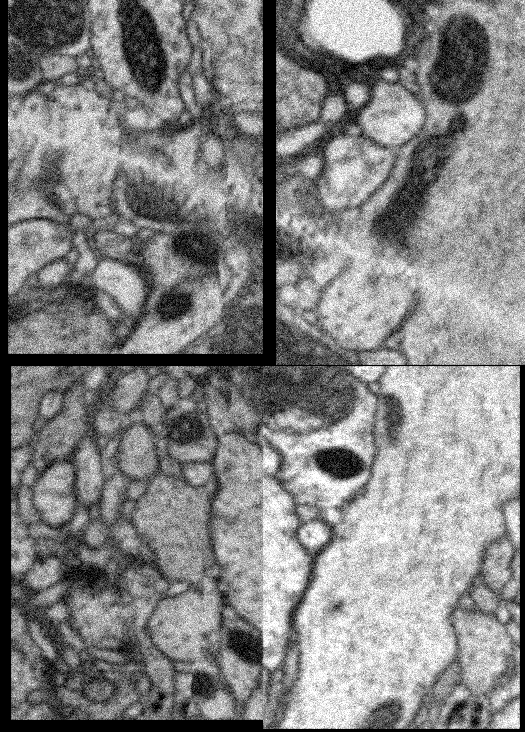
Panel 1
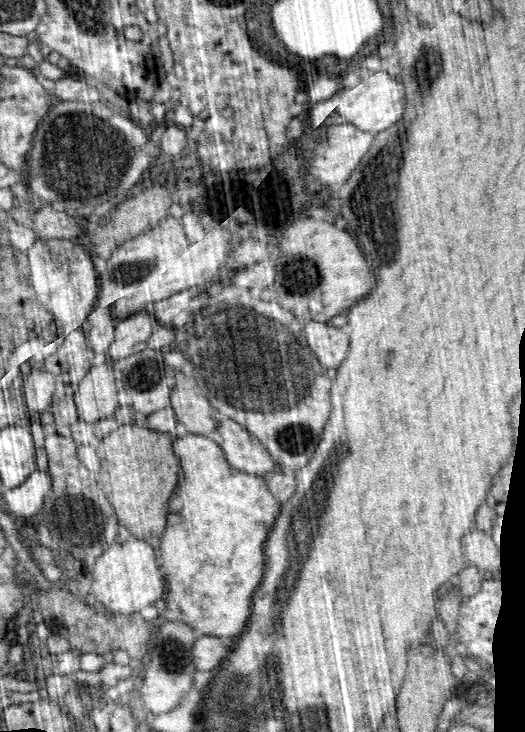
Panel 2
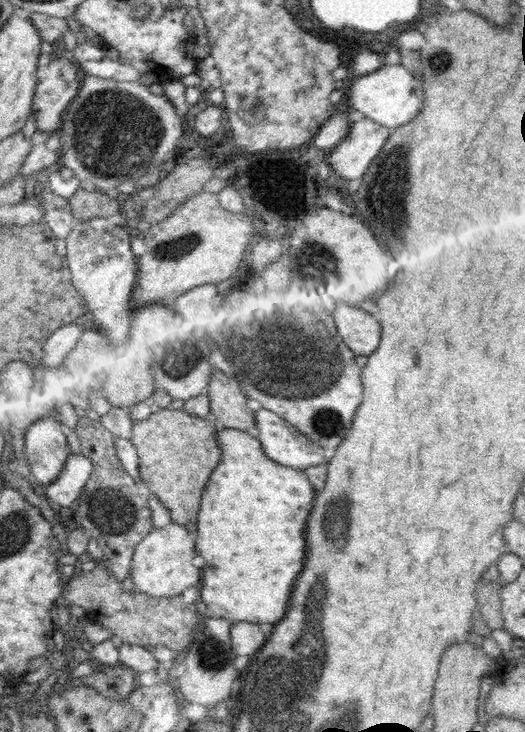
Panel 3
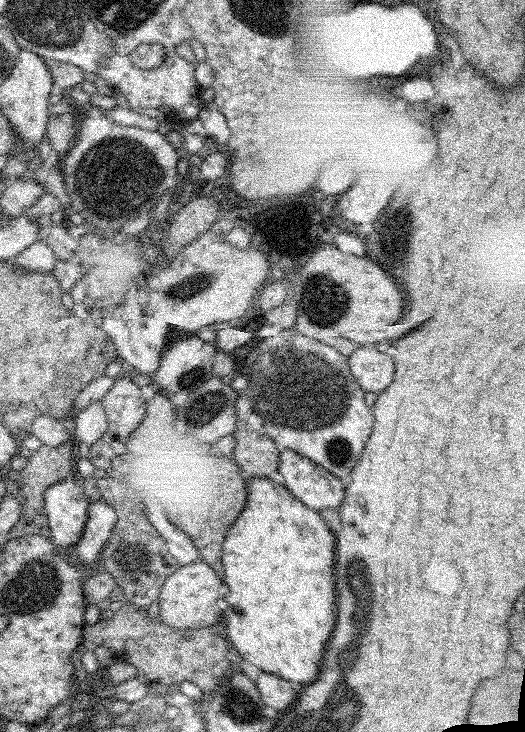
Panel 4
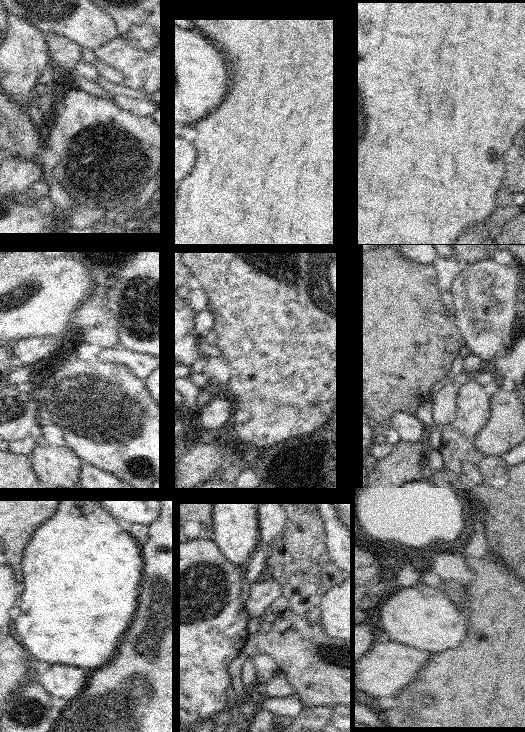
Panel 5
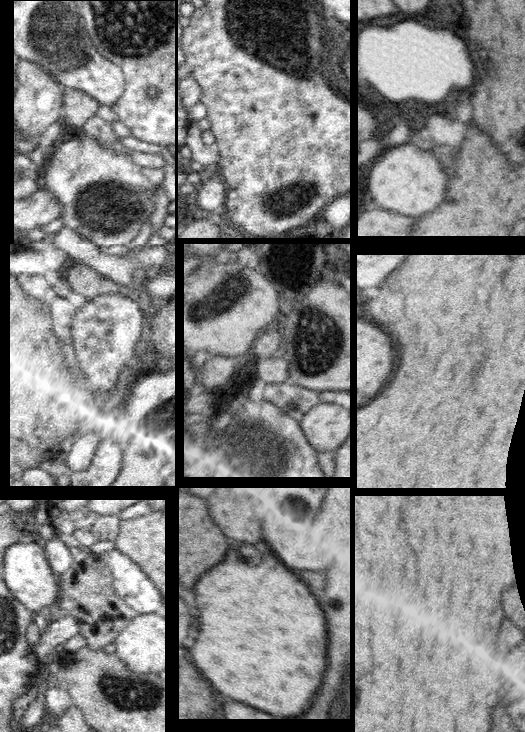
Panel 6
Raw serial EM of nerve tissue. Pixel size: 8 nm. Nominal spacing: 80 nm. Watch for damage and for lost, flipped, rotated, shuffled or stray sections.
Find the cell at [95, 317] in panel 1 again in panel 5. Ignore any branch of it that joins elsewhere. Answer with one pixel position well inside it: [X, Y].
[392, 336]

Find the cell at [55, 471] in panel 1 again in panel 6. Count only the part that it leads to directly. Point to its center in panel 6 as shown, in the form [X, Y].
[25, 572]

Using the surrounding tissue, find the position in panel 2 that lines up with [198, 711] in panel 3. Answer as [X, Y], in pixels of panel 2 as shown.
[160, 721]

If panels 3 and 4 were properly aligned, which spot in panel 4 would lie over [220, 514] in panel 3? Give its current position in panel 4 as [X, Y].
[243, 558]

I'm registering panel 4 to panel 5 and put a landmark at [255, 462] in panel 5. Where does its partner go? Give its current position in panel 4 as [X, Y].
[249, 216]

